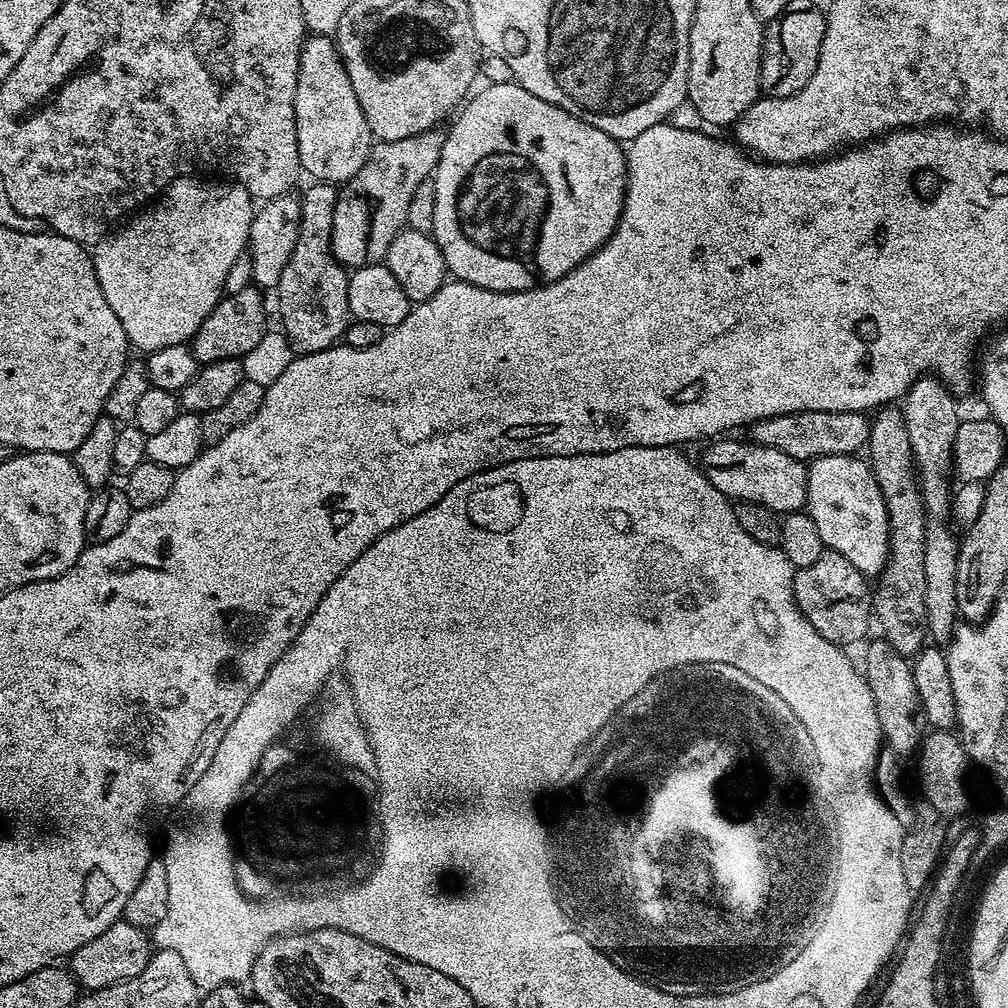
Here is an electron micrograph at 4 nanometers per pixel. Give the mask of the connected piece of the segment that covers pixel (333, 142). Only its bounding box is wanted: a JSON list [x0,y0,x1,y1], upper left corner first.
[294,34,374,186]

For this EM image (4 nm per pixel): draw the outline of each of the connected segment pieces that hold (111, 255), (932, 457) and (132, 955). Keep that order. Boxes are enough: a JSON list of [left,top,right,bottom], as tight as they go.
[[90,175,254,354],[902,374,962,645],[70,918,154,989]]

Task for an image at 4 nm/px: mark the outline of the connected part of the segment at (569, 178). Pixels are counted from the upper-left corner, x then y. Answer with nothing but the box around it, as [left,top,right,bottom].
[431,83,628,292]

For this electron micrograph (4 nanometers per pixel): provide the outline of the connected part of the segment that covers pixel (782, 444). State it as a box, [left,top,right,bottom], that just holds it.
[750,410,871,462]

